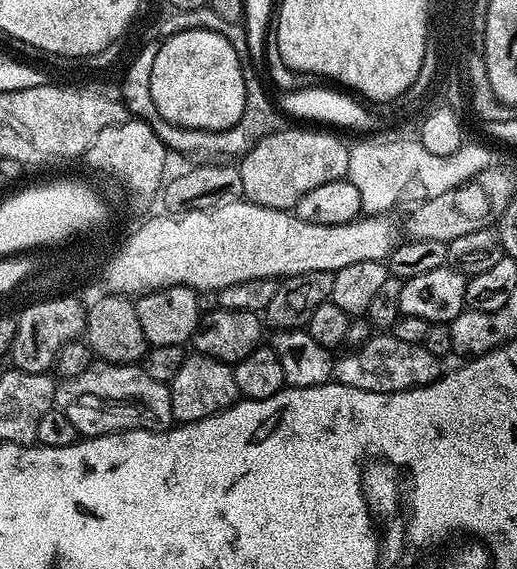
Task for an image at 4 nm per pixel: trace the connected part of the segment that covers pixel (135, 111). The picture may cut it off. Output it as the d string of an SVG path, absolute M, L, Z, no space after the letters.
M154 44L144 48L141 47L141 49L137 51L139 55L138 64L130 71L130 82L126 82L124 88L126 93L124 94L130 94L130 99L126 102L129 113L133 115L135 119L146 122L148 128L152 128L152 132L156 132L156 136L160 136L160 140L166 145L167 151L178 150L180 153L193 155L195 153L194 150L230 150L233 146L243 145L242 147L245 147L247 143L259 133L263 121L256 112L244 112L241 120L238 121L237 127L233 130L188 130L185 126L172 124L168 120L164 120L164 116L160 116L160 112L156 108L156 104L152 98L142 98L142 94L138 94L138 90L146 90L146 85L150 83L152 60L156 60L157 51L158 46Z

